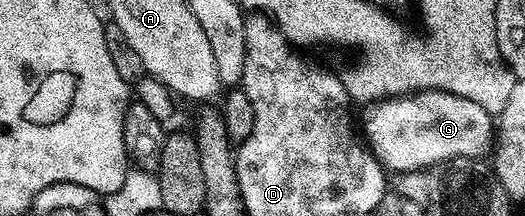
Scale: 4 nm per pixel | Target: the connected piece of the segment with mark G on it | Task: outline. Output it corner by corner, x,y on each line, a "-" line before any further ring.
418,91
410,95
402,95
395,99
384,99
378,103
373,103
367,108
368,116
364,119
364,127
362,123
362,135
366,140
371,152
376,156
376,160
385,168
394,171
416,171
419,167
423,169
431,169
437,163
441,163
444,159
479,159
483,160
493,150
494,147
494,117
490,113
486,113
486,109
482,109
482,105
478,105
475,101
470,101
461,95
454,93
446,93
445,91

